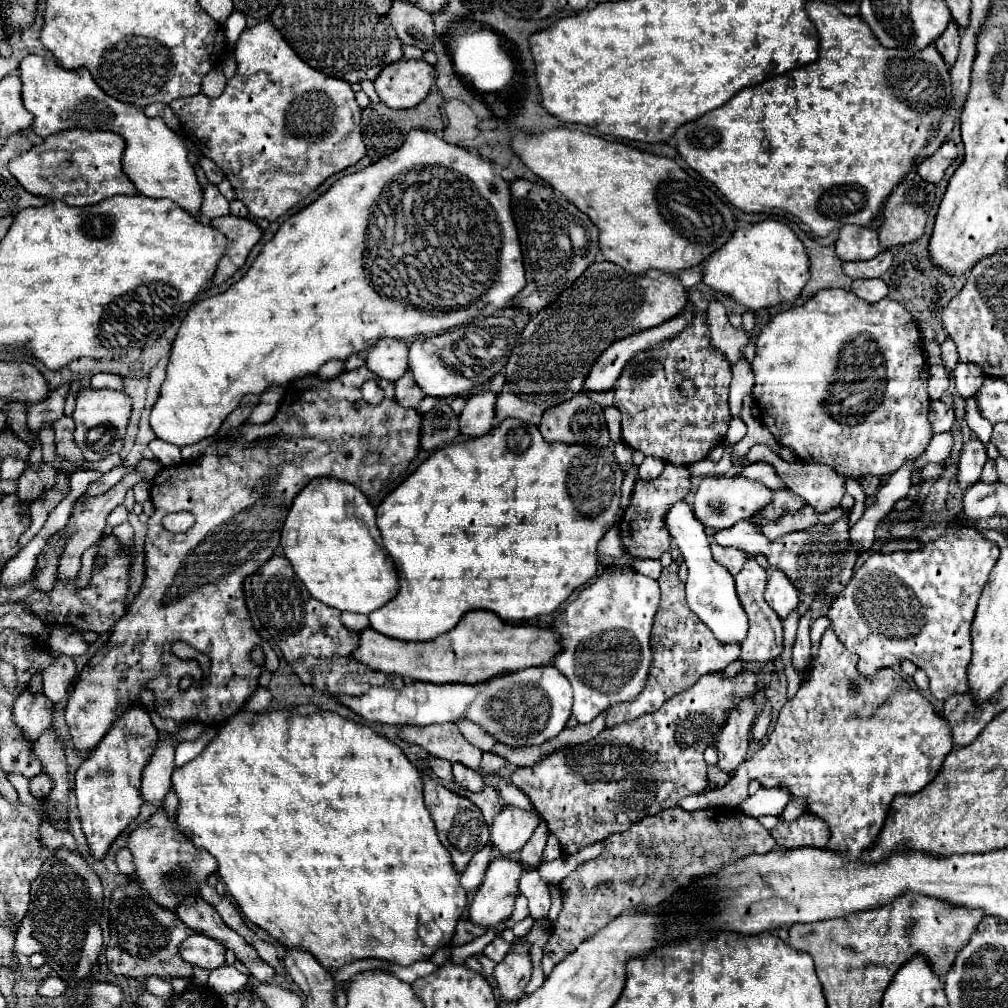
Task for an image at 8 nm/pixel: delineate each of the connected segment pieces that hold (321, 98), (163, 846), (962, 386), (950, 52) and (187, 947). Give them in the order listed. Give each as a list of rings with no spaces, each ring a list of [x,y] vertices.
[[[261,21],[257,23],[255,27],[251,29],[245,29],[235,45],[235,57],[237,57],[237,75],[233,79],[227,81],[227,87],[223,91],[221,97],[217,99],[211,99],[211,97],[205,97],[203,93],[195,95],[195,97],[183,97],[183,99],[175,99],[171,103],[171,109],[173,113],[181,119],[183,123],[183,129],[185,129],[185,135],[201,149],[205,151],[207,157],[211,157],[227,175],[227,181],[231,183],[231,187],[235,189],[237,193],[237,199],[241,199],[245,203],[245,207],[249,209],[249,213],[253,217],[263,217],[267,221],[275,221],[277,217],[281,217],[283,213],[287,213],[291,207],[295,207],[301,199],[305,199],[309,193],[313,193],[327,177],[355,165],[357,161],[361,161],[367,153],[365,149],[365,143],[363,143],[363,135],[361,135],[361,109],[355,101],[355,93],[351,91],[351,85],[349,83],[343,83],[341,79],[333,79],[333,77],[327,77],[315,69],[311,69],[307,63],[303,63],[295,51],[291,51],[289,43],[283,39],[283,35],[273,27],[271,21]]]
[[[159,807],[145,823],[141,823],[129,837],[129,851],[133,853],[133,863],[137,865],[137,881],[141,889],[149,891],[151,897],[167,909],[175,909],[187,895],[195,895],[199,891],[199,883],[203,883],[215,869],[217,859],[209,855],[205,849],[195,847],[177,827],[177,835],[173,823],[163,807]]]
[[[959,363],[957,369],[953,371],[955,375],[955,387],[957,387],[957,393],[961,397],[973,397],[975,391],[981,387],[985,375],[979,367],[975,367],[973,363]]]
[[[955,21],[949,23],[945,35],[941,35],[937,41],[935,41],[935,47],[939,51],[939,55],[943,57],[947,69],[951,69],[957,61],[957,55],[959,55],[959,41],[961,41],[961,35],[959,35],[959,27],[955,25]]]
[[[191,935],[181,945],[181,957],[203,969],[217,969],[225,965],[225,945],[219,939],[207,935]]]

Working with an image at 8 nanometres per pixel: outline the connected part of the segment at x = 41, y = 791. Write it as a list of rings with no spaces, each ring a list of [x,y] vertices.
[[[43,773],[33,777],[29,783],[31,783],[31,795],[37,797],[37,799],[49,795],[51,789],[53,789],[53,779],[49,775],[43,775]]]

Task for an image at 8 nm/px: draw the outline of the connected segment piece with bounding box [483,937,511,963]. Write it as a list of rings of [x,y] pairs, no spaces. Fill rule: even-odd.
[[[495,937],[487,947],[485,947],[485,955],[491,959],[491,961],[495,961],[495,963],[499,963],[505,955],[507,955],[507,951],[509,951],[509,943],[507,941],[503,941],[501,937]]]

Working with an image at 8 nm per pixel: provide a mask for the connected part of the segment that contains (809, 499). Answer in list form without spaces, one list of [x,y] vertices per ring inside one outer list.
[[[753,445],[751,451],[741,459],[741,465],[747,467],[747,465],[753,465],[753,463],[769,463],[773,465],[775,473],[785,481],[787,487],[791,487],[791,491],[795,495],[799,495],[805,503],[809,503],[817,513],[825,513],[833,507],[839,505],[839,501],[843,499],[845,495],[845,483],[847,483],[847,477],[845,475],[839,475],[835,469],[827,467],[827,465],[817,465],[817,463],[803,463],[803,461],[795,461],[795,463],[789,463],[789,461],[783,461],[775,451],[771,451],[767,445]]]

